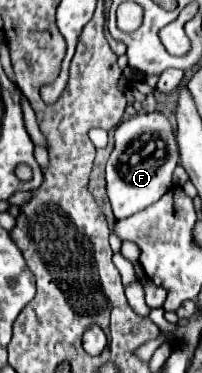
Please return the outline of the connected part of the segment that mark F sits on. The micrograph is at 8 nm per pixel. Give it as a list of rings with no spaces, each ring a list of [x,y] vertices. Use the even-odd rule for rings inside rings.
[[[136,114],[116,128],[116,146],[106,162],[106,190],[114,218],[128,218],[160,200],[172,188],[172,172],[178,164],[176,136],[164,114]]]

